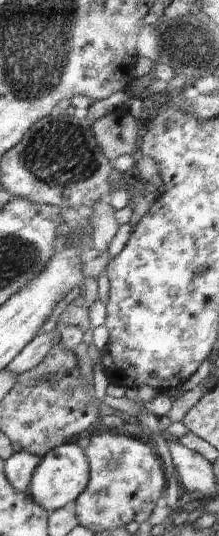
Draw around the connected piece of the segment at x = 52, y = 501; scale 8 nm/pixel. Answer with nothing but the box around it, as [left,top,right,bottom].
[29,443,91,512]

